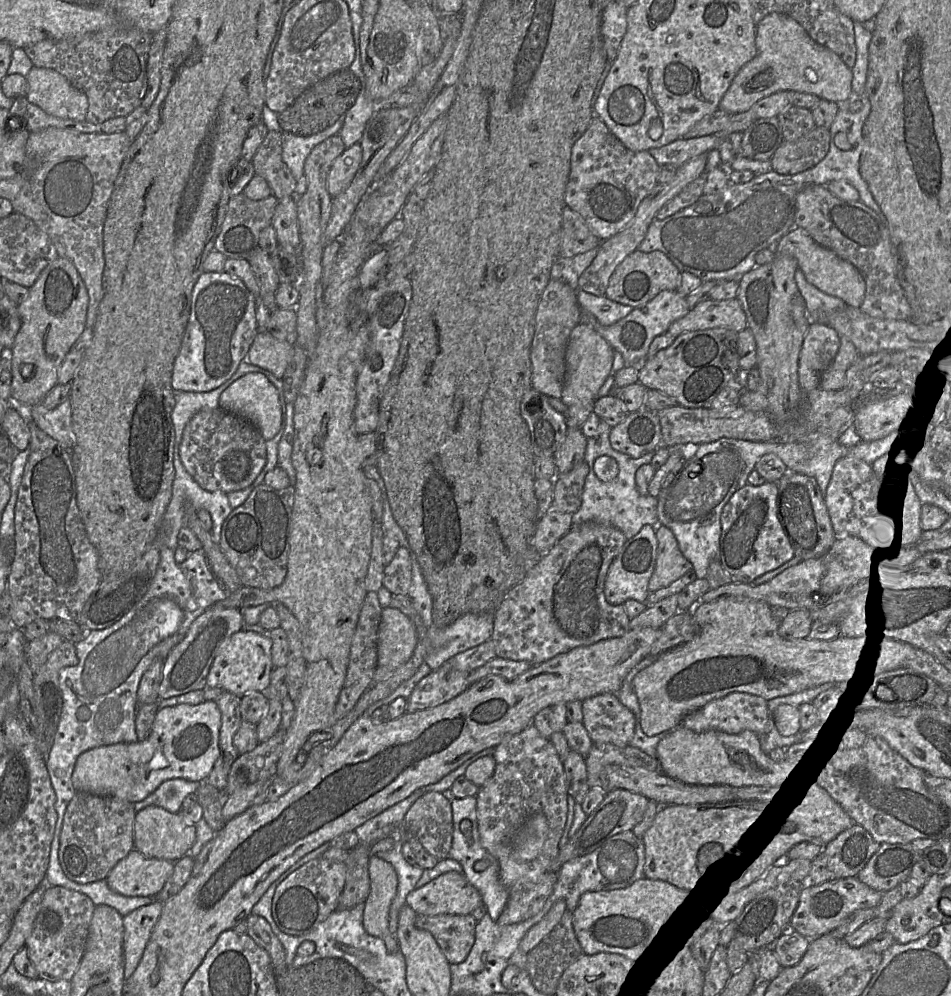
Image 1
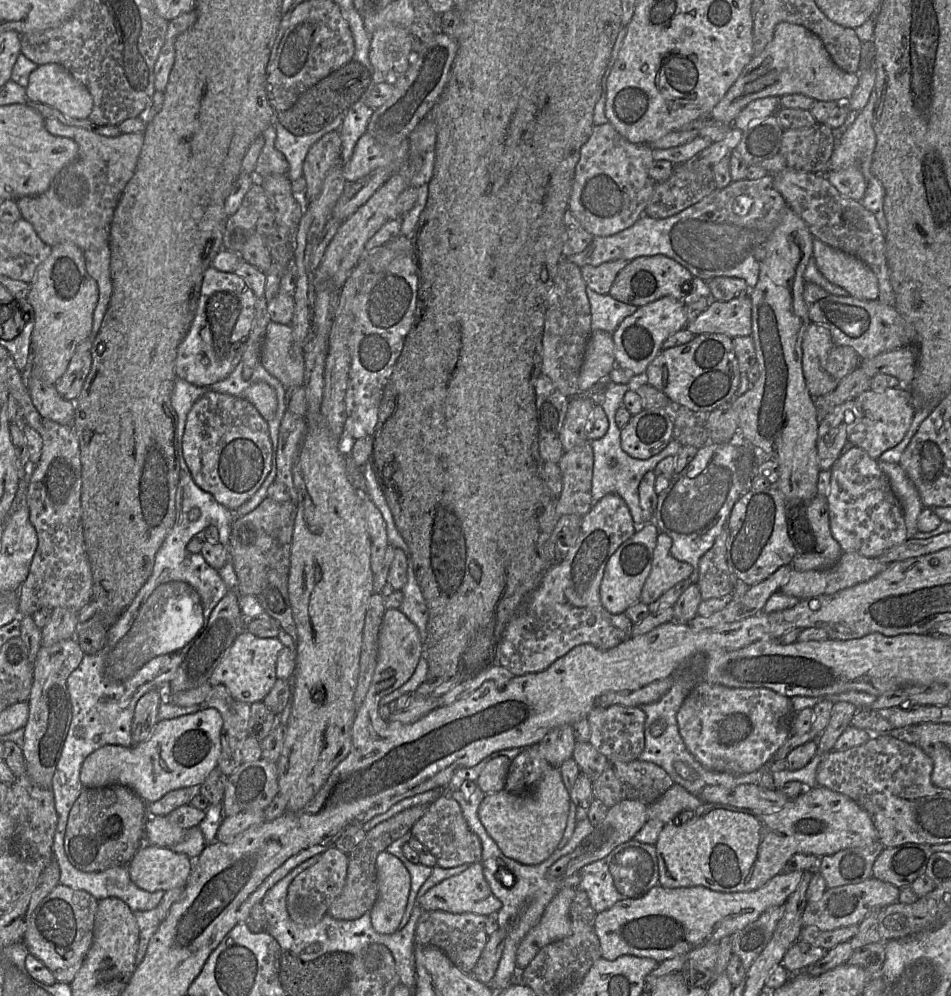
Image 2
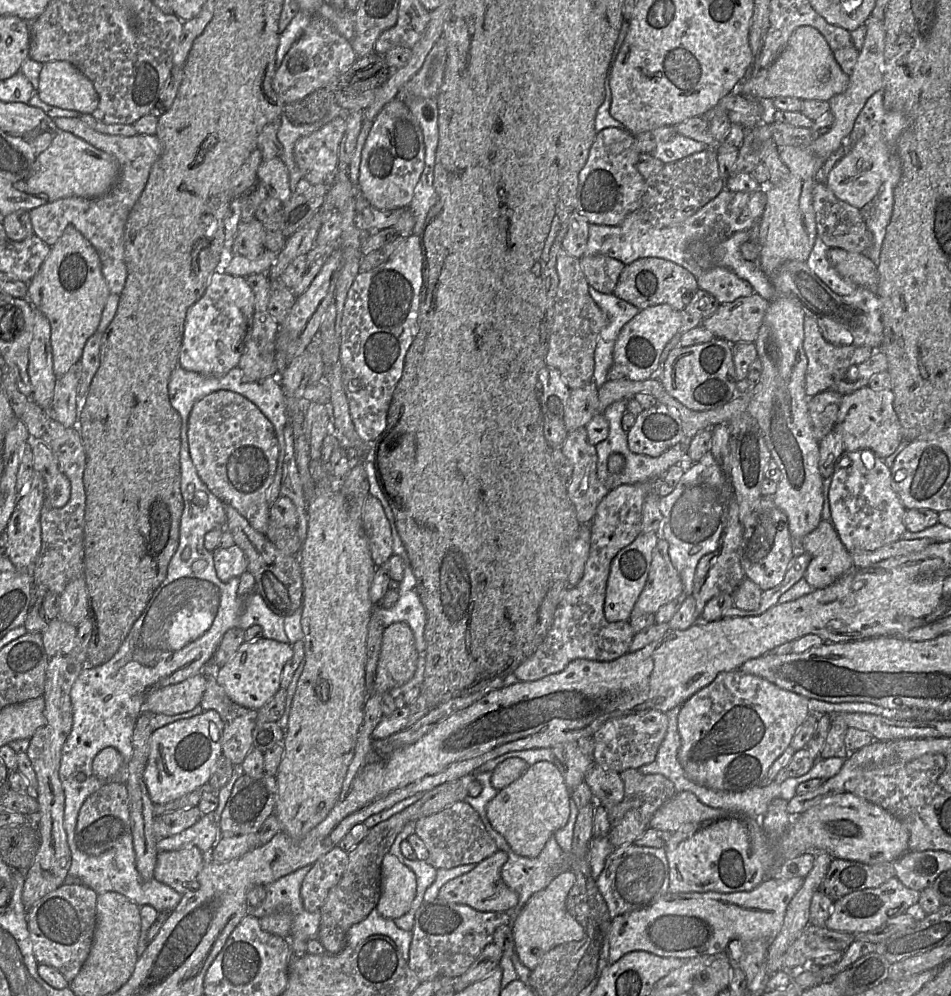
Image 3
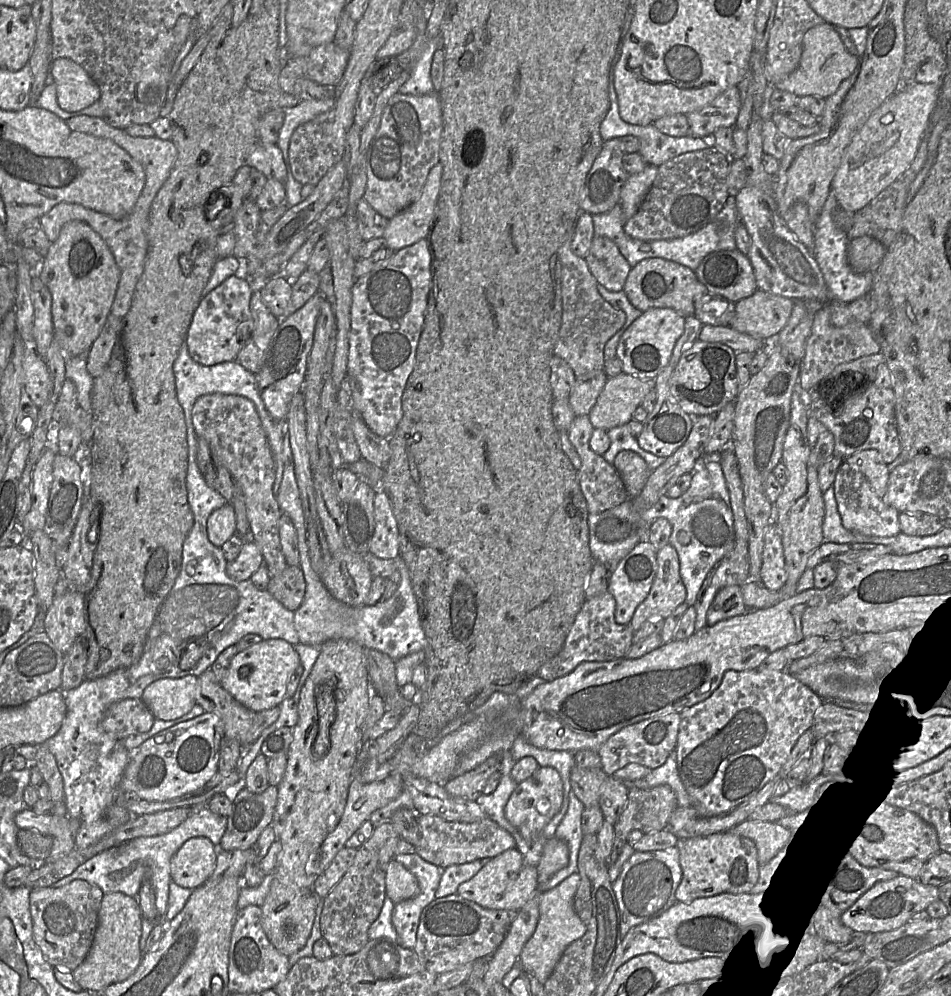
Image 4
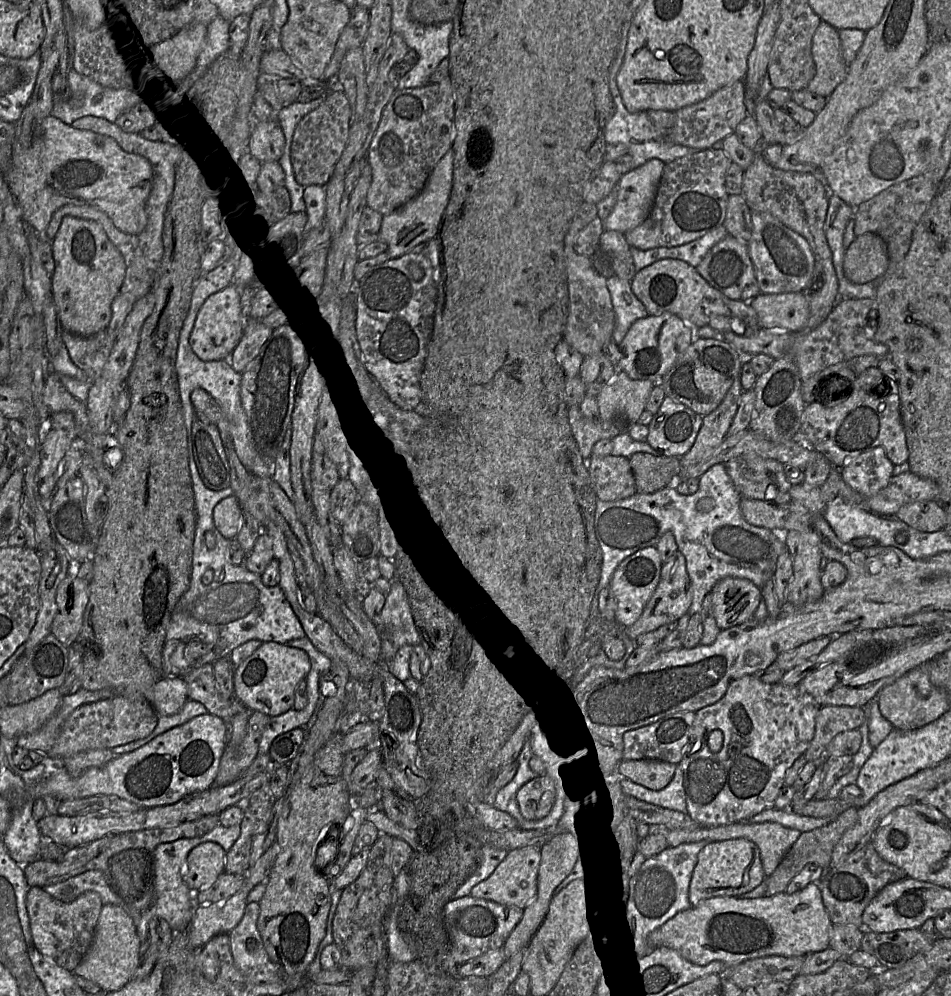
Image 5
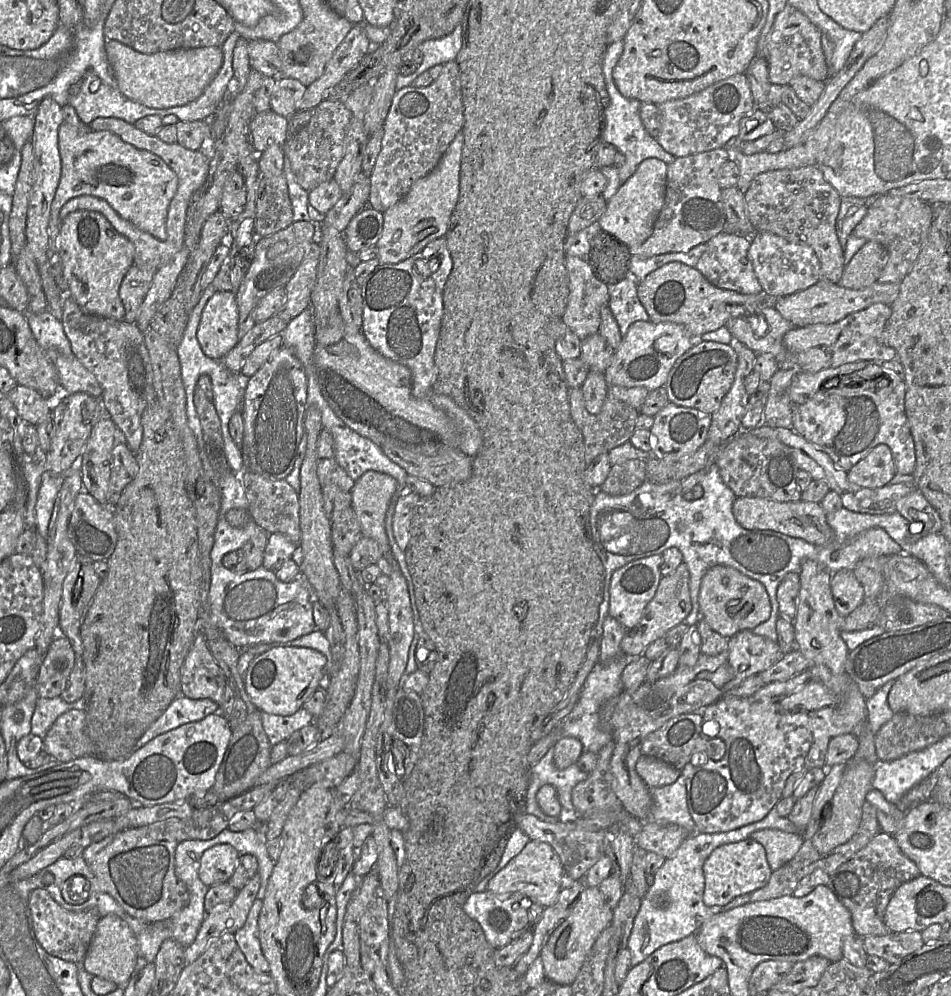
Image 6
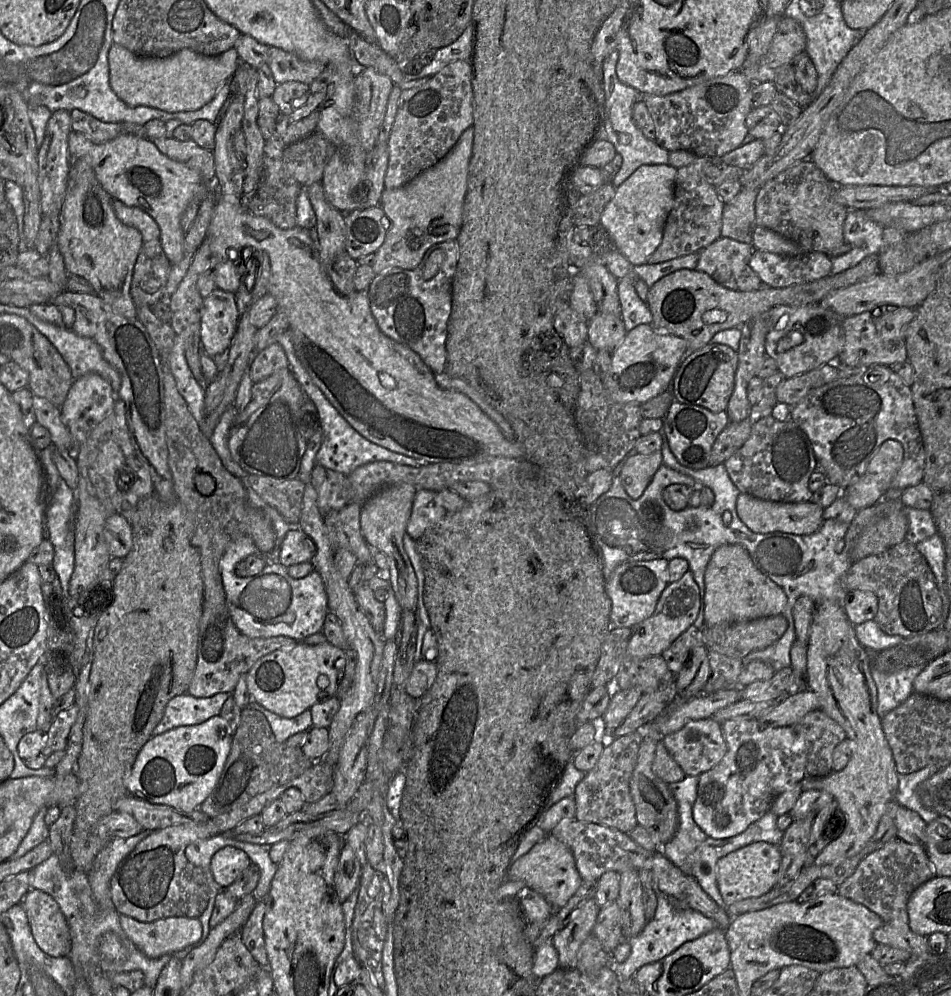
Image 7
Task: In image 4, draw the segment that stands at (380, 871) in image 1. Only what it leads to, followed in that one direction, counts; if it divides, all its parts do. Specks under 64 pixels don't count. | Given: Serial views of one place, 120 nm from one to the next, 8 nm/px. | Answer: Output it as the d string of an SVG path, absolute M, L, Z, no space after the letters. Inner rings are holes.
M394 859L387 866L385 883L386 897L394 904L415 897L419 891L416 877Z

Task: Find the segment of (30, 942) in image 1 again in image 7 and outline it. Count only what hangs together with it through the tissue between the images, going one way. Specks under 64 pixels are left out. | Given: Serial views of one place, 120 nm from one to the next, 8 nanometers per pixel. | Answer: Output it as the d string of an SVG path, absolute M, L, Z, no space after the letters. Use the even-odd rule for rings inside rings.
M30 889L22 906L39 948L51 957L69 957L70 928L56 901L41 890Z

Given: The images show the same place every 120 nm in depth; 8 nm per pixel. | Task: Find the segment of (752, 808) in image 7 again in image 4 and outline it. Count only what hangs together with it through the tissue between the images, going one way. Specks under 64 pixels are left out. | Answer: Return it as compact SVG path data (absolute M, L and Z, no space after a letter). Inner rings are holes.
M763 667L726 671L720 685L707 699L680 713L675 748L677 768L693 800L692 806L701 816L710 817L729 812L749 800L773 779L786 763L799 737L811 729L815 713L824 702L786 670L768 670Z

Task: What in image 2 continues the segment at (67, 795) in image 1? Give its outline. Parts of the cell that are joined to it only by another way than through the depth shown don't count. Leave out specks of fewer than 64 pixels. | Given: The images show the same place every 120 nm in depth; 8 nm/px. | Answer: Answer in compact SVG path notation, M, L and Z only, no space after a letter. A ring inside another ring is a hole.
M240 361L227 377L209 386L196 386L184 379L175 378L171 406L177 418L176 453L179 461L179 484L176 491L174 524L155 555L150 577L130 605L109 628L103 648L95 654L85 654L66 682L72 705L72 719L51 784L54 807L58 815L53 835L53 860L60 869L59 884L84 890L98 901L108 897L119 898L134 912L139 928L136 967L144 959L150 939L161 923L157 907L165 891L148 892L139 888L131 880L127 865L99 872L78 870L69 862L65 854L64 836L69 812L85 788L80 781L83 761L92 752L105 745L125 747L133 745L131 724L137 701L145 693L154 689L163 690L165 695L165 687L173 679L182 661L183 648L204 628L214 607L229 591L218 571L212 568L200 553L187 551L188 542L206 527L213 525L218 529L218 543L226 546L235 517L248 514L268 497L268 488L277 477L279 428L287 410L285 388L261 365L254 368L252 376L247 380L242 377L242 370L243 364ZM257 382L267 383L275 392L277 399L276 412L273 418L267 421L272 443L272 467L255 494L233 512L218 503L209 492L203 491L194 482L183 457L181 441L187 414L199 398L210 392L243 397L244 391ZM194 508L199 510L199 517L191 521L189 512ZM78 726L82 729L83 736L81 737L74 735L74 730Z

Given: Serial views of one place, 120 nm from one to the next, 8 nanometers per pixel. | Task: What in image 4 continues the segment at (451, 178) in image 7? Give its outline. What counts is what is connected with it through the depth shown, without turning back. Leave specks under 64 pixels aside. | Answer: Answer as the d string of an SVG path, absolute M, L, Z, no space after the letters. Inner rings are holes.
M438 163L429 172L417 200L389 220L383 237L388 248L398 251L426 239L436 218L443 166Z

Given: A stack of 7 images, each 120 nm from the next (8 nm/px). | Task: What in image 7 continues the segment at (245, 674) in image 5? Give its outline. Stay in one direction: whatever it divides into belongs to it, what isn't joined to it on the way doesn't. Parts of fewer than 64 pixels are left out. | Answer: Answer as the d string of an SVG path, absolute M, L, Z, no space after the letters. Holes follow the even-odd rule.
M302 641L293 647L275 650L260 659L251 667L246 677L249 694L261 706L284 718L293 718L309 710L314 704L336 696L338 684L344 678L346 664L345 650L328 641L309 645Z

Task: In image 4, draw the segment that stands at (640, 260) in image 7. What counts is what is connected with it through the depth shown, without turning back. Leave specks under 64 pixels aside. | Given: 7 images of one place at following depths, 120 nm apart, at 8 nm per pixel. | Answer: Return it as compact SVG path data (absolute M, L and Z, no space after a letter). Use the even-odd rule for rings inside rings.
M652 164L637 174L631 174L620 193L620 204L624 211L624 221L628 221L639 209L658 173Z

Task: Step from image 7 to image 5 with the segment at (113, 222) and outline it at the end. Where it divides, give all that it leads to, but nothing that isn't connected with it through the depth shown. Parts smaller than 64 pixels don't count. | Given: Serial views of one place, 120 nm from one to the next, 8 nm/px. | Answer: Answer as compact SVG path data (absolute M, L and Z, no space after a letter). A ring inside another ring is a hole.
M72 216L63 218L51 244L55 261L52 299L63 330L90 336L106 329L112 316L112 301L125 278L126 263L122 254L99 223Z

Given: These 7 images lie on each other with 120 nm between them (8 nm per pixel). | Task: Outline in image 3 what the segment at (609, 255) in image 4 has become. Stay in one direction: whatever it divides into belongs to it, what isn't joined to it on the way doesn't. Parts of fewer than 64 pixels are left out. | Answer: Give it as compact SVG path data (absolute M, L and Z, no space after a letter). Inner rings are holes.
M584 255L580 261L590 286L601 293L614 294L625 264L605 255Z

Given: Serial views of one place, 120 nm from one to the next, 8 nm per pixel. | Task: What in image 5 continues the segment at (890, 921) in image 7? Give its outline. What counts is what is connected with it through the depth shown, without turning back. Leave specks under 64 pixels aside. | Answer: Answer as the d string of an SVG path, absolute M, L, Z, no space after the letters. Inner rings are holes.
M871 842L848 854L838 866L828 868L818 882L824 907L833 924L854 925L866 932L862 921L865 908L887 884L906 878L903 869L883 860Z

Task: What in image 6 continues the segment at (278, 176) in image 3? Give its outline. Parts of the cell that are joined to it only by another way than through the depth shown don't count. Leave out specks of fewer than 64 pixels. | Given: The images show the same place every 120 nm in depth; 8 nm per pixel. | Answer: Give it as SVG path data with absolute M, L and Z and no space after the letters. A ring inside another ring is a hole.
M272 109L256 113L250 124L250 142L262 153L272 144L283 146L288 138L289 117L275 113Z

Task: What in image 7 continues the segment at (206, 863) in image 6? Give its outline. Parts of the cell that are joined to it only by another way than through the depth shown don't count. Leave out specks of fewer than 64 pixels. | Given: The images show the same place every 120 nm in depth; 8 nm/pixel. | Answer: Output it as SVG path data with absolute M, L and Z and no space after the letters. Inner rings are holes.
M224 847L211 858L210 870L215 882L222 888L227 888L251 864L246 853L234 848Z

